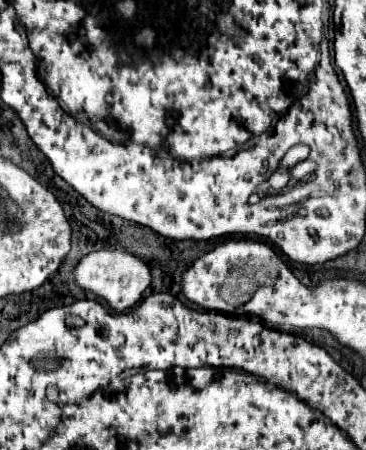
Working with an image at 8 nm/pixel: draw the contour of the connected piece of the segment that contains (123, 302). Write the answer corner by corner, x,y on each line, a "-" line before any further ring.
125,250
91,252
79,260
73,274
75,274
75,284
81,290
87,290
87,292
103,298
109,304
109,308
115,312
123,312
123,310
133,308
141,300
147,286
151,284
149,266

